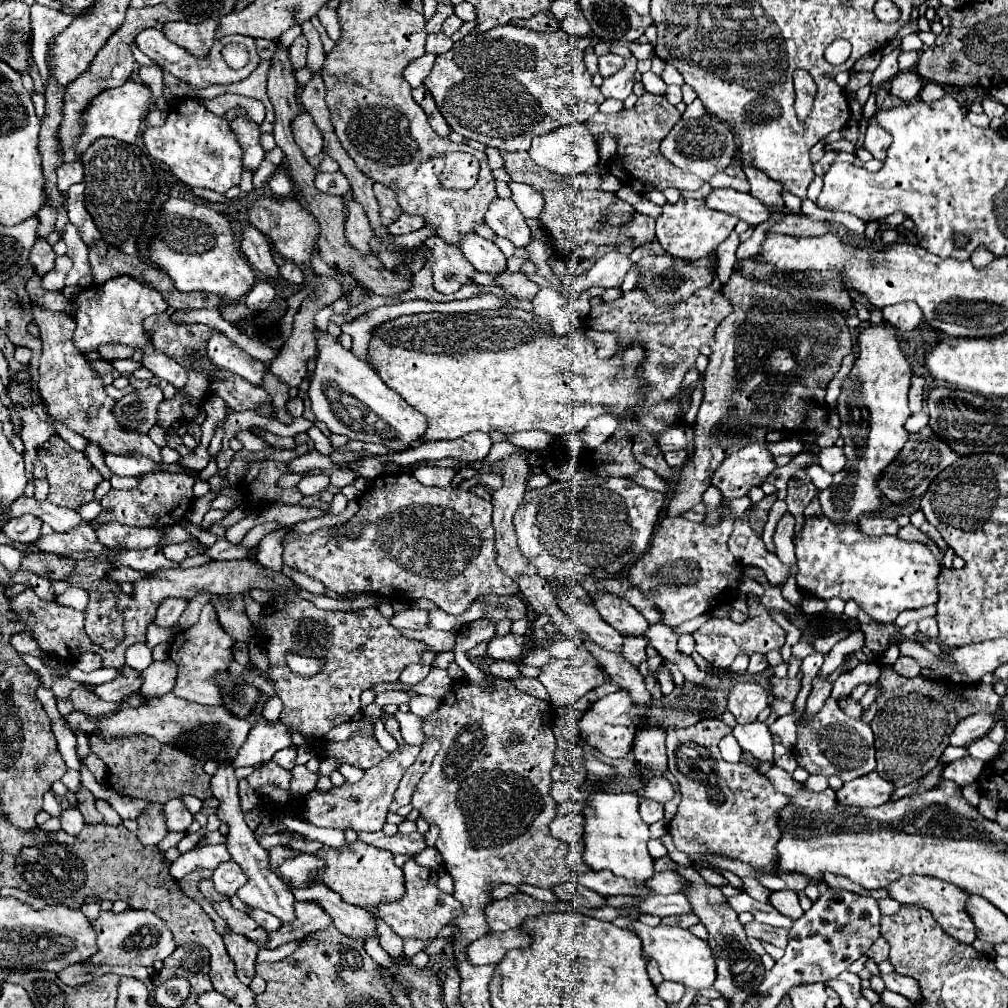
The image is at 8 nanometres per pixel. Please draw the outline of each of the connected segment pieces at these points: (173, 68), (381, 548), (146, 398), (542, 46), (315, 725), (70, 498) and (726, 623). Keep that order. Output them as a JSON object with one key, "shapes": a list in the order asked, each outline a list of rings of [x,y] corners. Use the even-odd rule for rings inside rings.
{"shapes":[[[[153,27],[143,29],[141,33],[137,33],[135,45],[137,45],[149,59],[153,59],[155,63],[159,63],[165,71],[169,71],[169,73],[173,73],[175,77],[179,77],[179,79],[191,83],[193,87],[207,87],[207,85],[213,85],[213,83],[223,83],[223,85],[227,85],[227,83],[237,83],[237,81],[245,79],[245,77],[257,67],[257,63],[259,63],[259,55],[257,55],[257,49],[255,49],[255,39],[253,39],[253,37],[245,37],[245,35],[229,35],[229,37],[217,39],[215,45],[213,45],[213,49],[209,51],[209,57],[207,57],[207,59],[199,59],[199,61],[197,61],[195,57],[189,57],[189,53],[187,53],[185,49],[181,49],[179,45],[171,43],[171,41],[163,35],[163,31],[153,29]],[[227,43],[243,43],[243,45],[249,49],[249,63],[247,63],[243,69],[231,69],[231,67],[223,61],[221,49],[223,49]]],[[[383,473],[379,475],[377,479],[373,479],[369,483],[369,487],[365,489],[365,493],[359,497],[359,511],[355,513],[355,517],[351,519],[353,523],[363,523],[363,533],[361,537],[349,541],[349,539],[331,539],[329,537],[329,529],[321,529],[321,531],[315,531],[311,535],[295,535],[295,533],[287,533],[285,539],[283,539],[283,563],[289,565],[291,569],[299,571],[299,573],[305,573],[317,581],[321,581],[329,591],[335,591],[335,593],[347,593],[347,591],[357,591],[357,593],[377,593],[377,595],[383,595],[383,597],[389,597],[389,599],[421,599],[421,597],[427,597],[431,601],[435,601],[445,613],[449,615],[461,615],[463,611],[469,609],[469,605],[477,599],[477,597],[485,597],[489,593],[495,593],[495,595],[517,595],[519,593],[519,585],[513,583],[495,563],[495,547],[493,547],[493,537],[495,537],[495,531],[493,531],[493,525],[491,525],[491,513],[493,513],[493,505],[475,495],[473,491],[465,491],[461,487],[449,487],[449,489],[441,489],[441,487],[425,487],[421,485],[411,473]]],[[[155,385],[125,395],[115,403],[115,415],[127,429],[147,433],[157,423],[157,405],[163,401],[163,391]]],[[[501,25],[481,35],[467,35],[455,43],[455,49],[435,59],[435,65],[423,85],[429,89],[441,115],[455,133],[499,151],[527,151],[533,137],[545,135],[563,125],[585,123],[605,101],[585,69],[577,37],[565,37],[563,41],[561,35],[565,33],[537,33],[513,25]]],[[[279,595],[267,607],[263,607],[261,623],[267,627],[267,653],[269,653],[269,665],[271,665],[267,673],[275,681],[277,697],[283,701],[281,721],[289,727],[289,733],[323,737],[335,725],[355,719],[359,715],[359,695],[365,689],[377,683],[399,681],[401,671],[413,663],[419,663],[421,653],[429,651],[425,641],[407,639],[397,629],[393,629],[393,625],[375,607],[367,607],[359,611],[323,611],[323,609],[317,609],[311,601],[299,599],[295,595],[293,597]],[[285,651],[325,657],[327,663],[319,675],[313,675],[311,679],[303,679],[285,665],[285,659],[283,659]]],[[[51,435],[49,441],[37,447],[39,461],[47,467],[47,481],[49,481],[49,495],[47,499],[55,505],[75,509],[83,503],[93,501],[93,491],[95,487],[103,481],[101,473],[91,465],[91,461],[85,457],[85,453],[75,451],[61,435]]],[[[763,613],[759,617],[749,617],[741,625],[733,623],[731,619],[713,618],[692,635],[696,643],[695,649],[705,661],[709,661],[715,669],[727,669],[739,655],[753,655],[753,653],[767,655],[773,649],[781,649],[785,645],[787,633],[767,613]]]]}

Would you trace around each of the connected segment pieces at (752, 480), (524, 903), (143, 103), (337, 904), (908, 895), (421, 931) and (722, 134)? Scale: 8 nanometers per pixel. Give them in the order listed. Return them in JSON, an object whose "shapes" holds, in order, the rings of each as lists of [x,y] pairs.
{"shapes":[[[[753,441],[731,453],[715,471],[711,483],[721,489],[723,497],[743,497],[755,485],[763,485],[775,469],[771,453],[763,443]]],[[[513,893],[505,899],[495,899],[485,907],[485,917],[491,927],[491,931],[507,931],[519,927],[523,917],[543,913],[543,909],[549,911],[567,911],[569,903],[565,901],[555,901],[555,903],[545,903],[539,901],[531,895],[525,893]]],[[[127,81],[121,87],[115,89],[107,89],[103,93],[99,93],[93,103],[87,109],[87,125],[79,137],[77,143],[77,155],[81,155],[95,139],[99,137],[115,137],[123,143],[137,143],[145,117],[151,111],[151,91],[147,85],[143,83],[135,83],[135,81]]],[[[315,883],[307,889],[293,889],[293,895],[297,901],[315,901],[317,905],[321,905],[333,917],[333,925],[337,927],[337,931],[347,937],[357,937],[361,941],[367,941],[369,937],[379,937],[377,921],[367,909],[345,903],[323,883]]],[[[909,875],[909,877],[901,877],[897,881],[893,881],[893,885],[887,887],[889,895],[893,899],[897,899],[903,905],[921,905],[925,909],[929,909],[933,913],[933,917],[937,919],[937,923],[957,941],[963,943],[973,943],[975,939],[975,929],[973,929],[973,919],[969,917],[965,905],[969,901],[969,893],[965,893],[963,889],[957,889],[957,885],[949,885],[947,881],[941,881],[937,877],[923,877],[923,875]]],[[[409,859],[405,865],[403,865],[403,873],[405,873],[405,895],[401,901],[397,903],[383,903],[377,911],[379,911],[379,917],[395,931],[395,935],[399,935],[401,939],[421,939],[421,941],[431,941],[439,935],[439,931],[451,923],[453,919],[457,919],[463,909],[461,909],[461,903],[441,891],[437,887],[437,871],[433,869],[427,869],[427,867],[421,867],[417,865],[413,859]]],[[[703,115],[699,119],[679,119],[671,133],[665,137],[665,141],[661,141],[661,153],[673,165],[689,173],[695,173],[703,181],[709,181],[715,173],[723,171],[737,155],[731,129],[711,115]]]]}

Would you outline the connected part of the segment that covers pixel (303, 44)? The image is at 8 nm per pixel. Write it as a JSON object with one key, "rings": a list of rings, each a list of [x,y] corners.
{"rings":[[[299,35],[295,39],[295,43],[289,47],[289,59],[291,59],[295,71],[305,67],[305,61],[307,61],[307,39],[303,35]]]}

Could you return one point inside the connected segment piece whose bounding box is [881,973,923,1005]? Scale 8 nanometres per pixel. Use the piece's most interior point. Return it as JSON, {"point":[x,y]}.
{"point":[903,984]}

